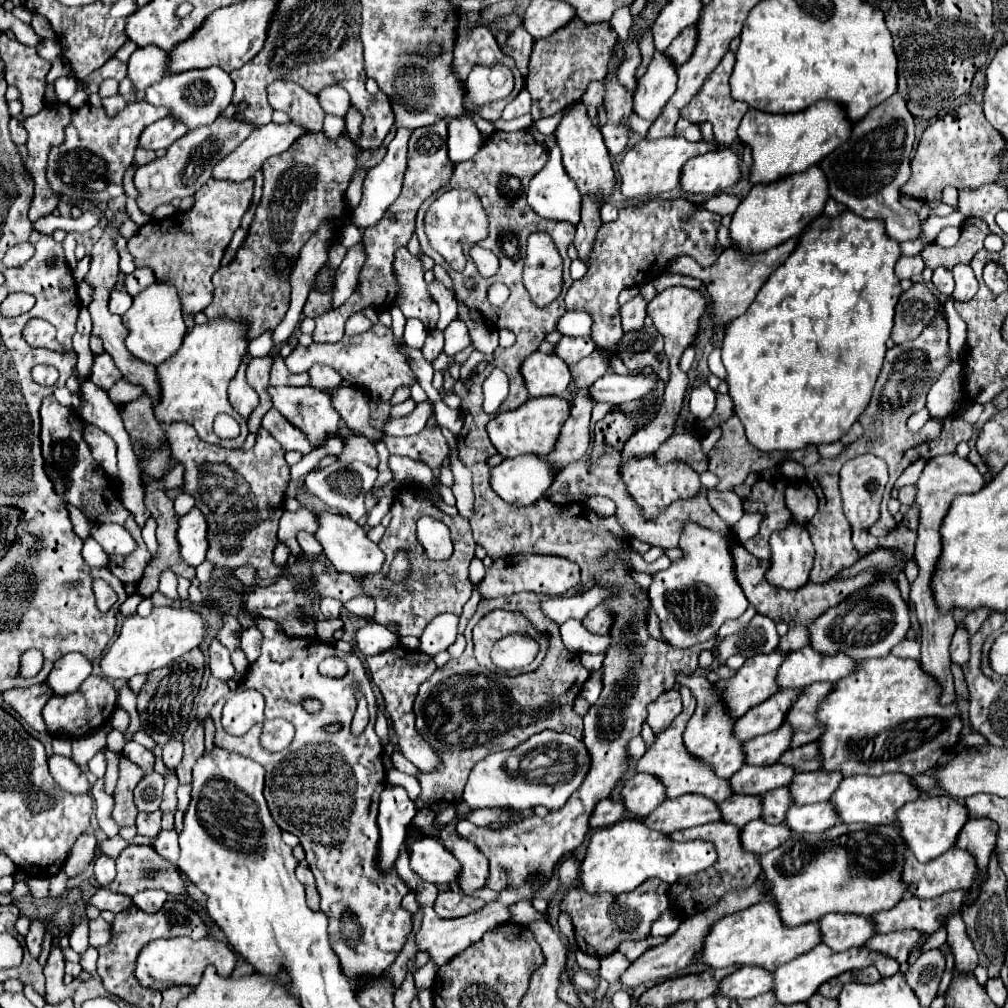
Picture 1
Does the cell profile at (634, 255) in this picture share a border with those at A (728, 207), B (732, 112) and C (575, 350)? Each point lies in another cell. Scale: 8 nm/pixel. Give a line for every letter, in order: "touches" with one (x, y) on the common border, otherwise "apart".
A: touches (711, 210)
B: apart
C: touches (592, 340)

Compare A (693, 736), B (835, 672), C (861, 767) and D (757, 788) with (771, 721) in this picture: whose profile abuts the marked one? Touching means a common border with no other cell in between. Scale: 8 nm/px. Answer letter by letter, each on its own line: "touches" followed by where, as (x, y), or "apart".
A: touches (734, 735)
B: touches (790, 688)
C: apart
D: apart

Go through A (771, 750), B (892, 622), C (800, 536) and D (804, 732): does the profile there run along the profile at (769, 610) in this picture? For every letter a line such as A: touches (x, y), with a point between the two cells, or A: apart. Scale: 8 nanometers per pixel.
A: apart
B: touches (842, 600)
C: touches (780, 587)
D: apart

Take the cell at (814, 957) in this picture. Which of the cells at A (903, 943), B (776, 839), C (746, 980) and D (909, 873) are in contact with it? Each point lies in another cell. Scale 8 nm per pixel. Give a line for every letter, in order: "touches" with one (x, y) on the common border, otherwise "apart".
A: touches (881, 953)
B: apart
C: touches (771, 981)
D: apart

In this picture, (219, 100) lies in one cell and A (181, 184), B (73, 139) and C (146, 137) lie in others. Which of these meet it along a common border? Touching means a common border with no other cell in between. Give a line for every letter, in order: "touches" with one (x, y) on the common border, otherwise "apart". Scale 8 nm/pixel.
A: touches (204, 125)
B: touches (157, 107)
C: touches (179, 122)

